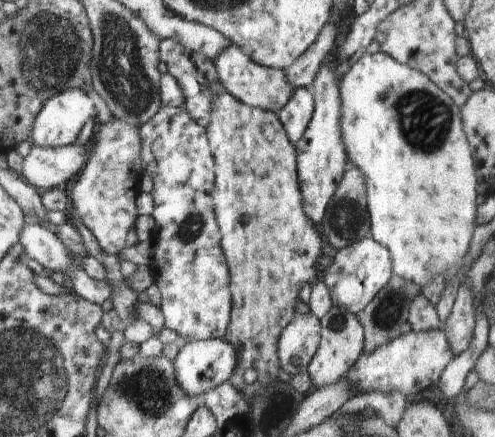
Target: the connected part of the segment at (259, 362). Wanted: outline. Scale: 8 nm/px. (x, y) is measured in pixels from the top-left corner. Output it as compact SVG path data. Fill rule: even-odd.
M220 80L214 81L211 84L211 117L206 126L207 139L211 148L211 153L215 162L215 181L213 188L213 203L215 208L216 222L221 234L221 247L226 257L226 262L230 273L229 289L232 295L232 314L230 322L227 326L226 334L223 336L226 342L234 346L237 352L237 365L234 372L230 375L229 383L244 397L250 400L254 394L259 393L263 386L270 384L272 381L278 380L277 374L279 369L279 358L277 355L277 342L284 327L295 317L295 301L298 297L300 288L306 283L311 285L316 282L316 269L315 265L320 256L322 248L321 244L321 231L319 227L314 226L312 221L308 218L302 206L302 195L299 187L299 176L297 173L296 164L296 149L286 136L286 131L278 118L277 113L274 111L265 111L260 107L251 107L233 97L226 89ZM246 369L256 370L256 380L252 384L248 384L244 380L244 372Z

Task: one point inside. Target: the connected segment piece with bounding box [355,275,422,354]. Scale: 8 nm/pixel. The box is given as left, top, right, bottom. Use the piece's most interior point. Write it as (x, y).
(382, 319)

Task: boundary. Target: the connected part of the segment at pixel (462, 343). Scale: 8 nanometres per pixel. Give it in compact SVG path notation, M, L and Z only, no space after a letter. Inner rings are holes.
M463 282L457 292L452 310L442 330L454 356L462 354L470 346L475 327L475 306L469 285Z

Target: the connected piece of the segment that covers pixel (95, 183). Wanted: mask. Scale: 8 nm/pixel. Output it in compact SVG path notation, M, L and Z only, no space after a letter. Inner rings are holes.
M114 118L110 123L97 123L96 132L92 137L93 148L88 152L84 170L76 178L76 184L72 188L70 202L83 223L92 231L100 248L109 255L119 255L125 248L128 231L135 225L138 210L135 200L140 193L140 182L144 174L141 161L141 144L139 127Z

